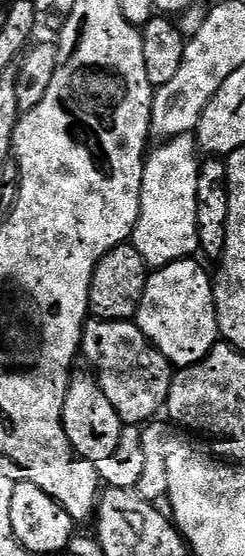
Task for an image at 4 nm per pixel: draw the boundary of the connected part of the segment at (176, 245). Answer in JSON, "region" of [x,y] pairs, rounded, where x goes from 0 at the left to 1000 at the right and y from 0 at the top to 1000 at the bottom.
{"region":[[[784,243],[718,246],[669,259],[682,261],[665,266],[629,264],[592,290],[576,390],[551,419],[559,455],[624,486],[800,462],[816,441],[804,419],[804,351],[824,299],[824,290],[804,288],[812,261]]]}

